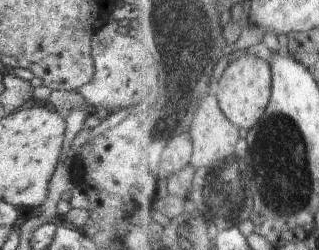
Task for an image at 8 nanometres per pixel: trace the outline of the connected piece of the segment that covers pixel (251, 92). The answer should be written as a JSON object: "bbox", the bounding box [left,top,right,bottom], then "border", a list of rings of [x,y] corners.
{"bbox":[216,52,275,131],"border":[[[249,52],[244,53],[229,65],[223,78],[219,80],[216,91],[221,108],[237,126],[247,131],[254,129],[263,120],[269,105],[273,102],[275,77],[272,62]]]}

